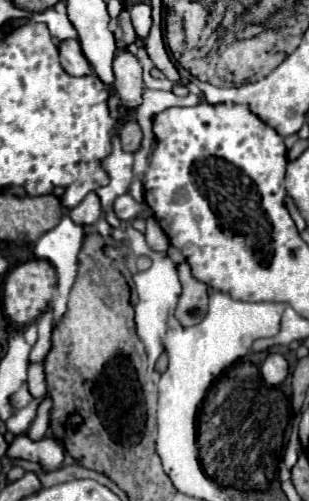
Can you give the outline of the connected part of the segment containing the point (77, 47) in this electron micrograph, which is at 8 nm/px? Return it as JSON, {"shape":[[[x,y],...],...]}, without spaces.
{"shape":[[[77,40],[61,42],[59,54],[61,54],[61,66],[65,68],[65,72],[69,76],[89,76],[89,74],[93,74],[93,68],[87,62],[87,58],[81,50],[81,44]]]}

